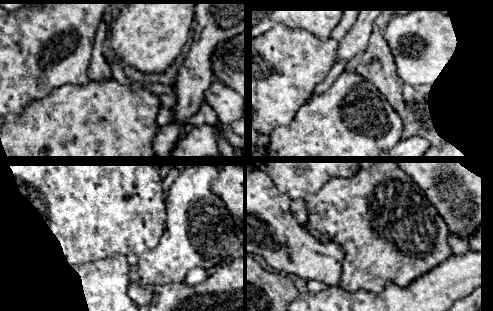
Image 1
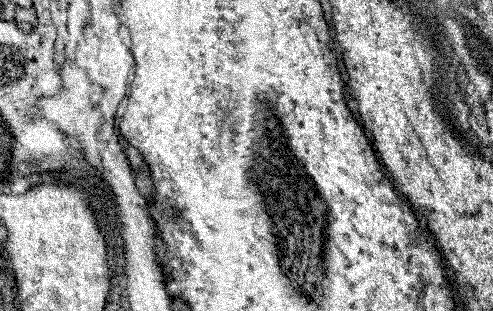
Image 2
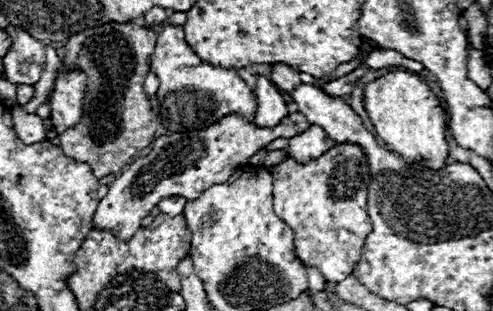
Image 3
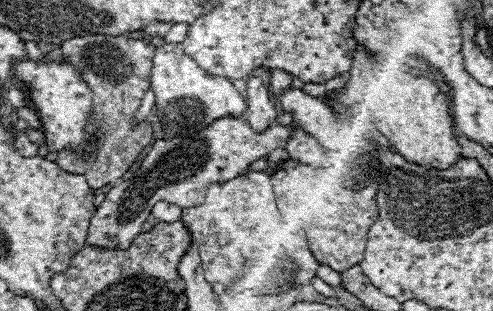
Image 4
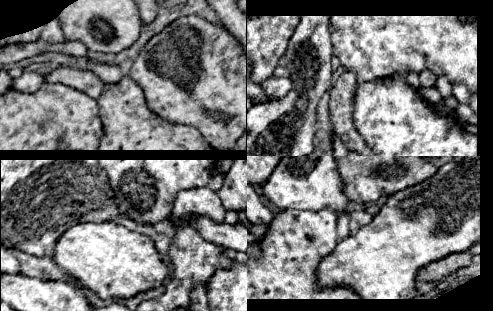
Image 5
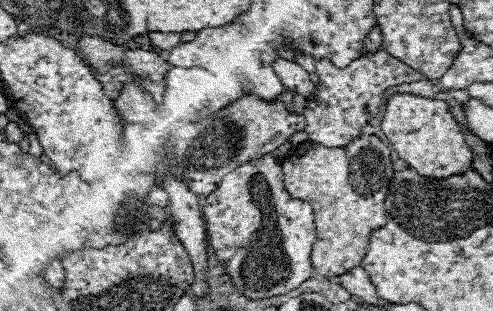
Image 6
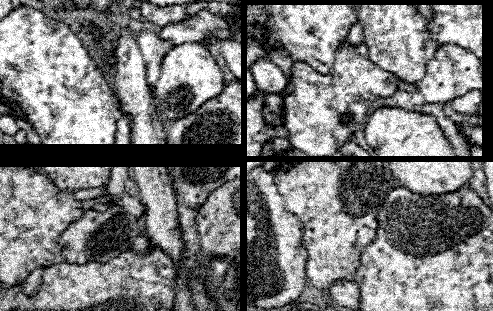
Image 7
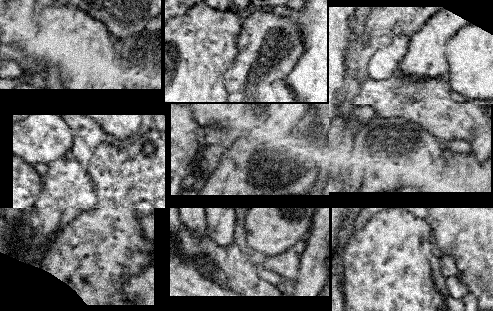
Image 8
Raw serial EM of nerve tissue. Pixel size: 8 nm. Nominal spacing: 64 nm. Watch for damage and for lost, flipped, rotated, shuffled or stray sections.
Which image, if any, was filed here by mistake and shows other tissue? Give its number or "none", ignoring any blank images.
2

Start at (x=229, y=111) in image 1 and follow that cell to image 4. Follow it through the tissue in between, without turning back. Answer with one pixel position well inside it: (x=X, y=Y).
(x=304, y=148)

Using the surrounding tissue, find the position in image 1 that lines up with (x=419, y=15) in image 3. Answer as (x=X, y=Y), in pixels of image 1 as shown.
(x=56, y=36)

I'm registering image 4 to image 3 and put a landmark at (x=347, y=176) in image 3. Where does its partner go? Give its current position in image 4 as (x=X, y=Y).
(x=351, y=169)

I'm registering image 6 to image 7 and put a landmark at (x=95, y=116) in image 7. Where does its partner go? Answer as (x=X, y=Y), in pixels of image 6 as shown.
(x=100, y=127)

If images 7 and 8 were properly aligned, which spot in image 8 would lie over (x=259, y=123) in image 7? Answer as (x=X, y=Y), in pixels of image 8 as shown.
(x=222, y=165)

